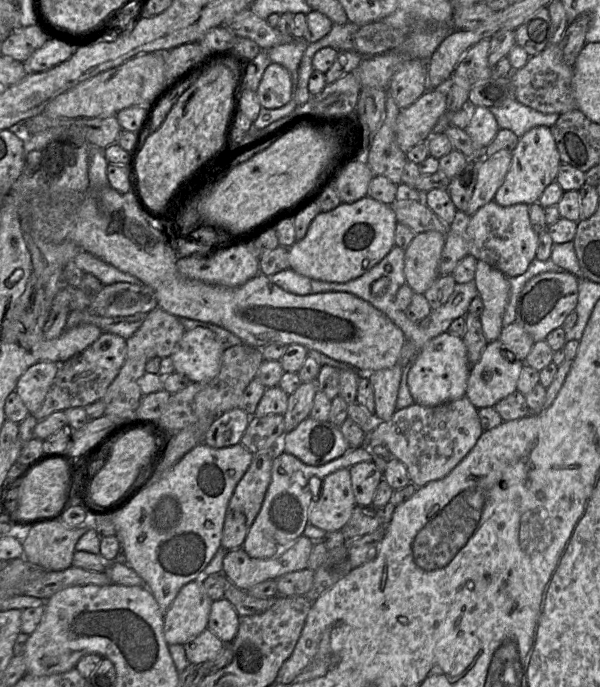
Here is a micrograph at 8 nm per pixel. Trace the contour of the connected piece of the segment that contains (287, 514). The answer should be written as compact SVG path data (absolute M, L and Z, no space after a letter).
M364 447L353 448L341 457L321 466L310 466L283 451L274 453L271 469L271 481L266 491L261 509L251 525L242 545L249 557L268 559L289 546L303 535L308 524L308 512L317 500L322 480L339 469L349 469L364 461L371 461L372 453Z

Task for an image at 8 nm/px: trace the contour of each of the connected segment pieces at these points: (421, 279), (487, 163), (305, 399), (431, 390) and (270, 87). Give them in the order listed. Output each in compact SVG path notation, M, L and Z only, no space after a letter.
M437 231L415 234L405 249L404 275L406 284L424 294L440 276L439 262L446 236Z
M499 152L479 160L476 185L464 214L472 216L494 199L504 182L511 160L511 152Z
M316 382L302 383L288 396L287 410L283 414L284 431L294 430L304 419L309 417L316 394Z
M445 332L431 339L418 352L408 372L407 384L414 403L434 407L466 396L471 366L461 337Z
M271 63L256 93L262 108L278 109L285 106L293 96L290 73L280 64Z

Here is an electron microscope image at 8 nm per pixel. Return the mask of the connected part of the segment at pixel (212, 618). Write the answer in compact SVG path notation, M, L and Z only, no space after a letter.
M223 598L212 602L207 628L225 645L235 638L239 622L240 616L230 601Z

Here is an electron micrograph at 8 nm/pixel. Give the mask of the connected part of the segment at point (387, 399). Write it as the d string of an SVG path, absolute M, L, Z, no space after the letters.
M394 365L368 374L374 392L374 415L378 420L388 421L396 411L402 369Z

